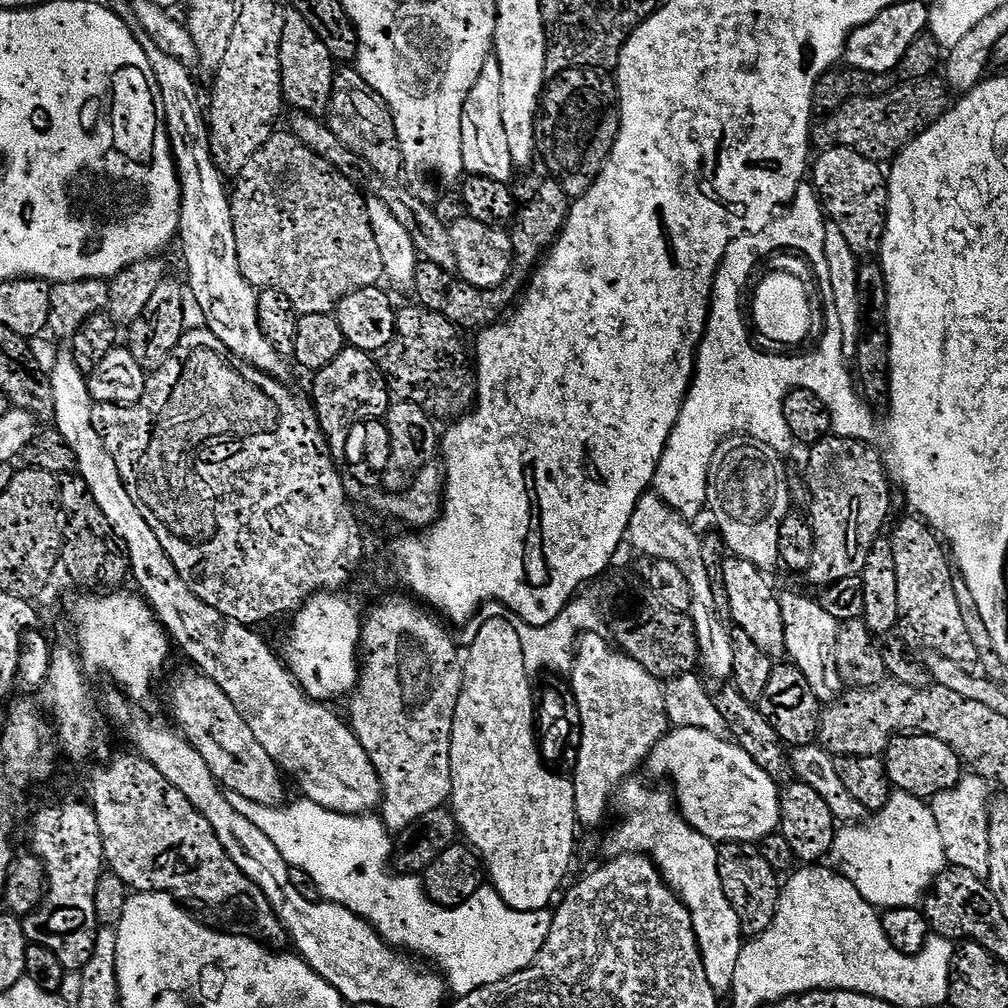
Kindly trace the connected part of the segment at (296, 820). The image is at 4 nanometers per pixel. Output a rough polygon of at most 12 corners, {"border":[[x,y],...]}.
{"border":[[303,798],[236,813],[327,903],[435,966],[453,997],[531,968],[551,911],[459,908],[397,874],[379,815]]}

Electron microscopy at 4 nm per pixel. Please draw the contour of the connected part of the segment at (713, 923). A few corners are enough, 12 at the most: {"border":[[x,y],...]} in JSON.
{"border":[[621,786],[607,855],[653,860],[690,914],[706,982],[731,993],[746,940],[717,841],[671,791]]}

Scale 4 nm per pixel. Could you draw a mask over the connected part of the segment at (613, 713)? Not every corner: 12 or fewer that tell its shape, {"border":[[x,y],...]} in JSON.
{"border":[[589,630],[574,649],[581,825],[670,730],[664,688]]}

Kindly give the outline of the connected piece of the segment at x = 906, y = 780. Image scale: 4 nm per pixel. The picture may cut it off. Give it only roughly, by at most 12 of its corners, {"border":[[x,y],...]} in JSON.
{"border":[[920,733],[884,750],[889,783],[931,800],[964,773],[950,746]]}

